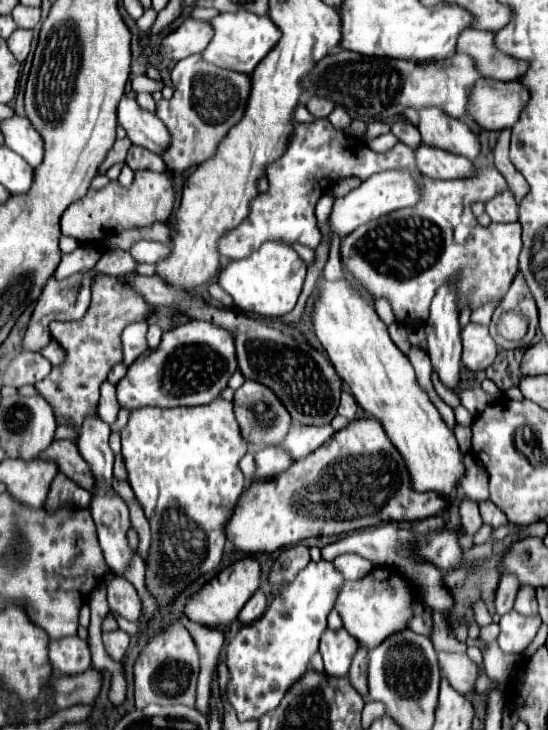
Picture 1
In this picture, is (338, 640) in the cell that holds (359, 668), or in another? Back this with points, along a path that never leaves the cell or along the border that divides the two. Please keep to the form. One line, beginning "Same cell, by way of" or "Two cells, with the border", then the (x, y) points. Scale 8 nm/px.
Two cells, with the border (347, 676), (350, 665), (352, 664), (353, 656), (356, 654), (359, 644)

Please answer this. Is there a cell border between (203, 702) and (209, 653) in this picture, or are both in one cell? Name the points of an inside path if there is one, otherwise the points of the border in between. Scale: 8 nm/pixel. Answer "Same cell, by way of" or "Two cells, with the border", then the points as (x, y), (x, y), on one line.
Same cell, by way of (205, 678)

